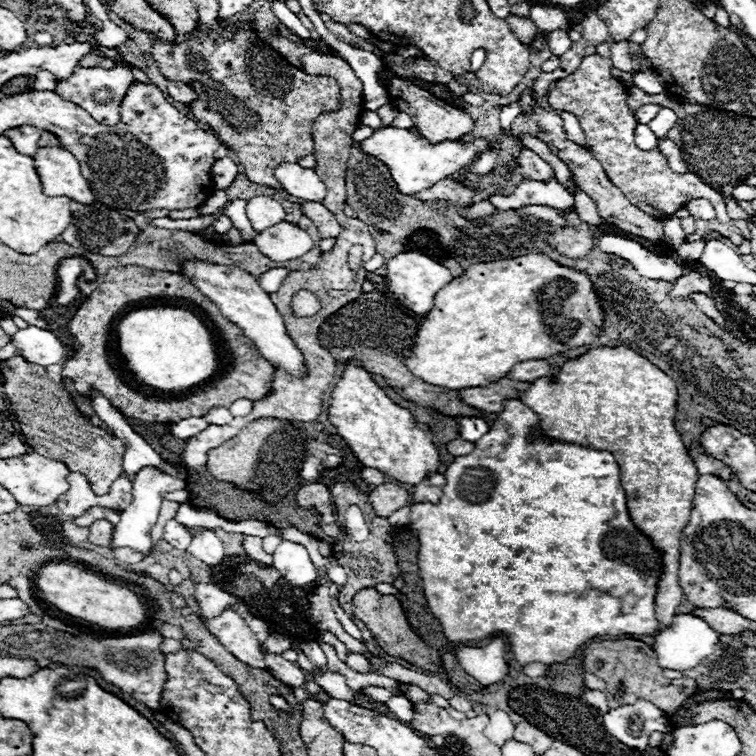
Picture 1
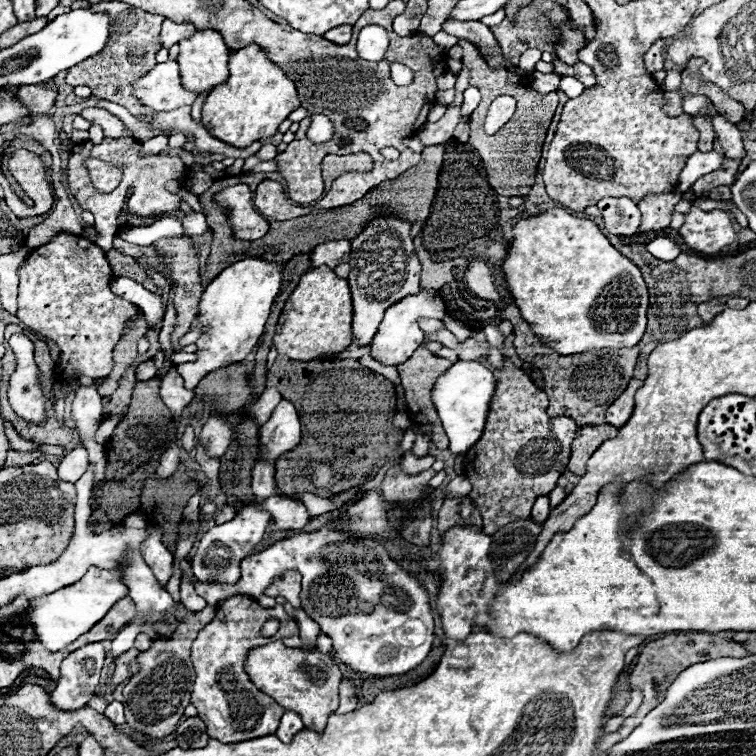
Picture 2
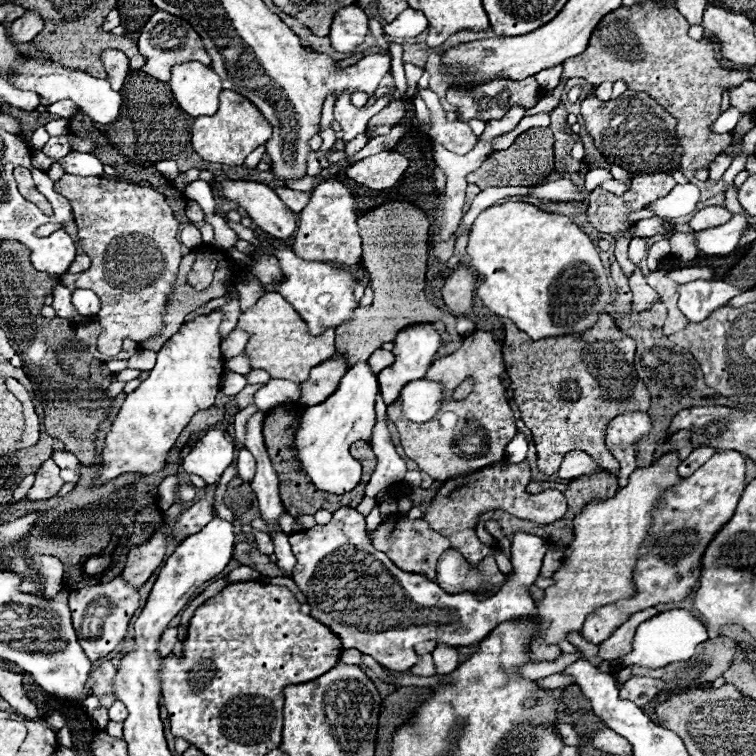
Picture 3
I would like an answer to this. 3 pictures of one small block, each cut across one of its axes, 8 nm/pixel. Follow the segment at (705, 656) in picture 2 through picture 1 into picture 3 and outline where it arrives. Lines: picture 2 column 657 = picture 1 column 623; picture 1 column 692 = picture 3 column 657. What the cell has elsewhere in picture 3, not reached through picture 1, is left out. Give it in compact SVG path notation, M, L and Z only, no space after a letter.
M632 676L628 682L620 686L620 698L632 700L638 706L648 704L660 690L664 690L664 682L656 678L644 678L644 676Z

